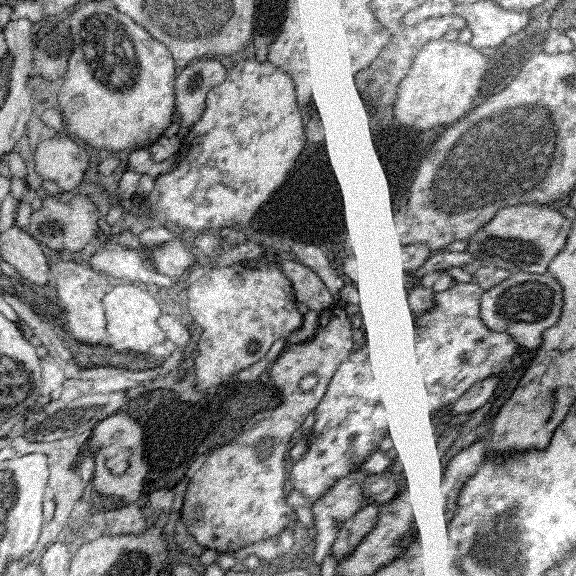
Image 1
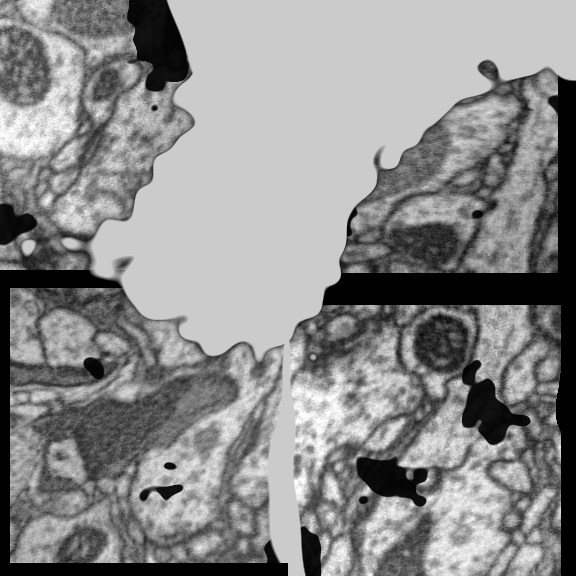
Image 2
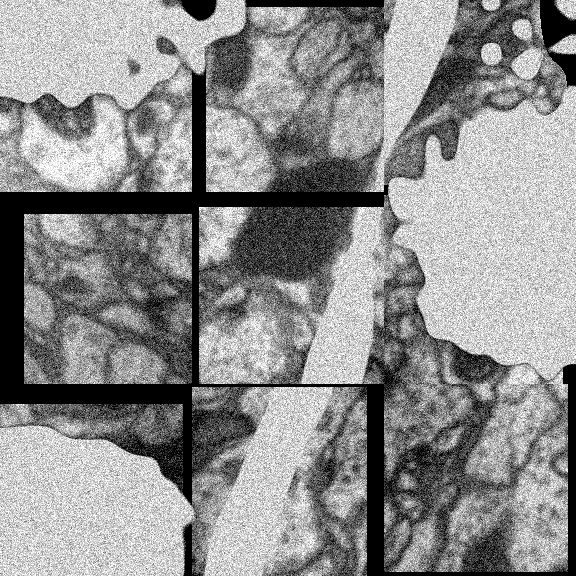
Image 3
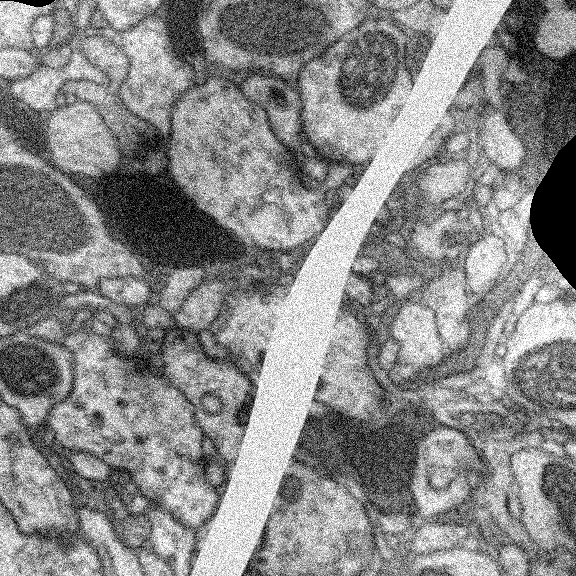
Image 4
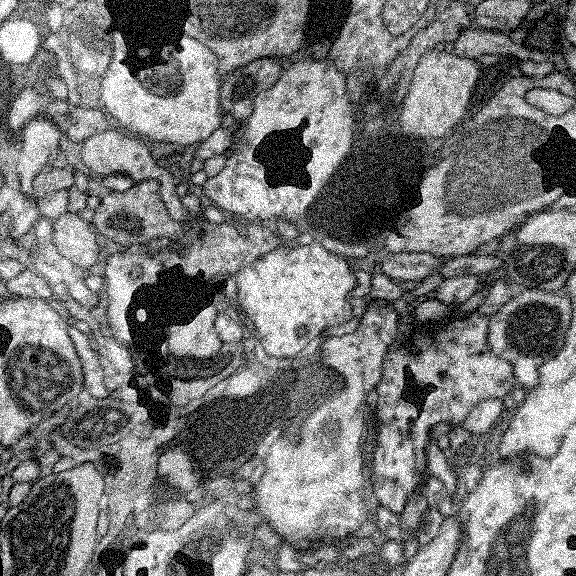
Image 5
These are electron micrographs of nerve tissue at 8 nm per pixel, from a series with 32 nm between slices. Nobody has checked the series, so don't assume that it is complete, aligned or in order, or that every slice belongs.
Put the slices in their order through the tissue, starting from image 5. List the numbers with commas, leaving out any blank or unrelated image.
5, 2, 3, 1, 4

